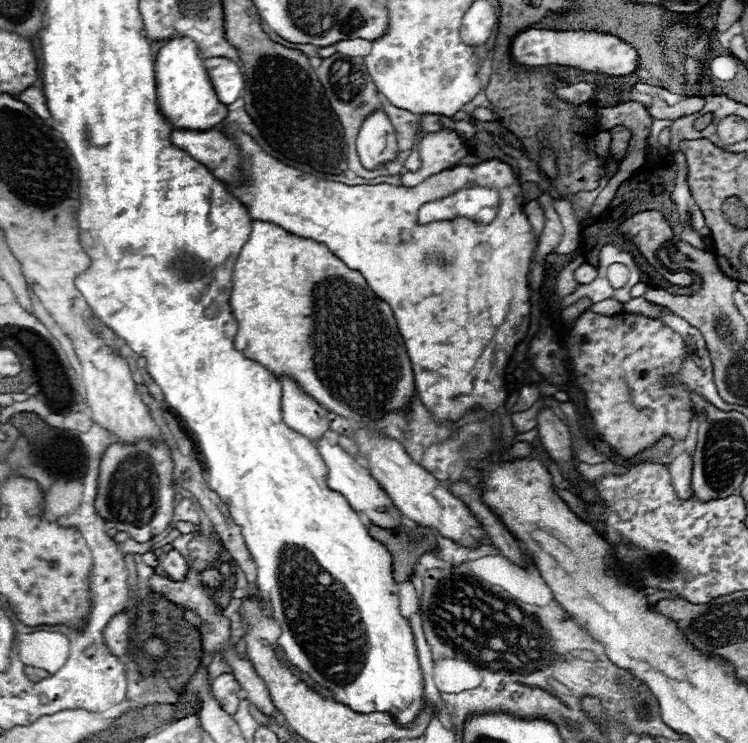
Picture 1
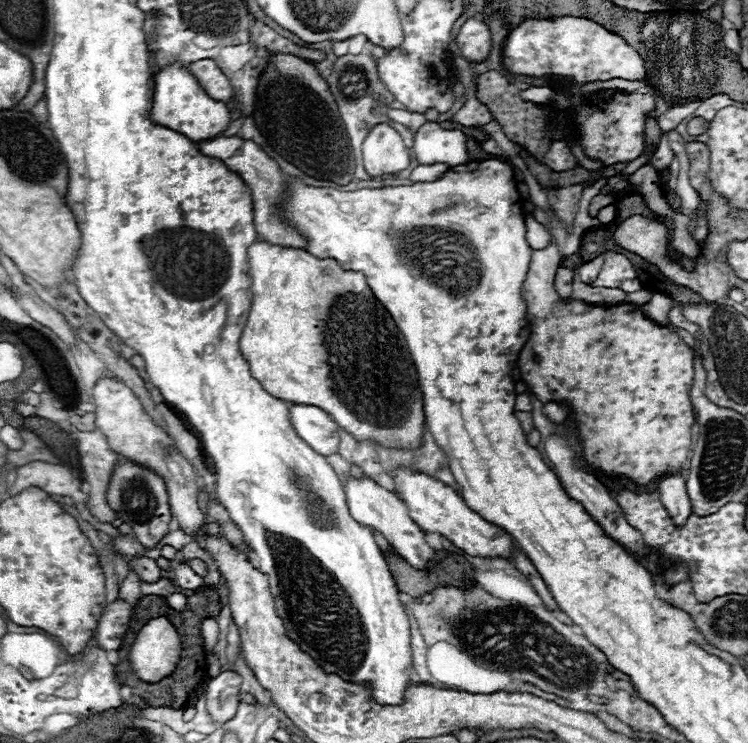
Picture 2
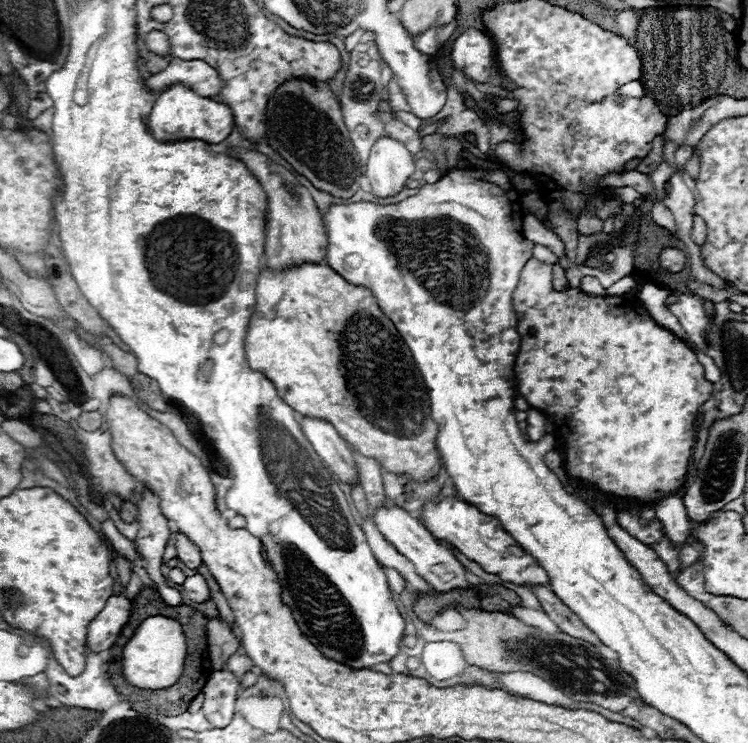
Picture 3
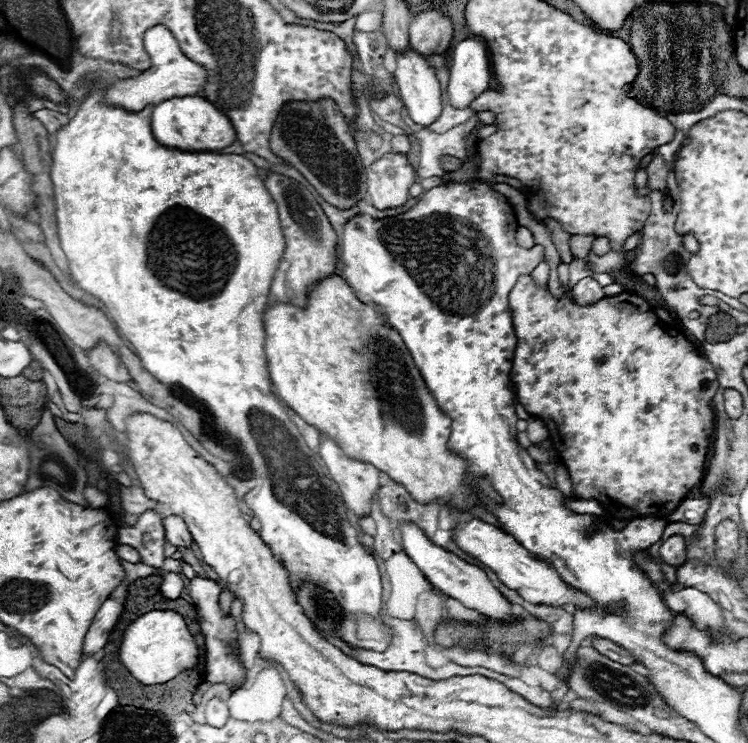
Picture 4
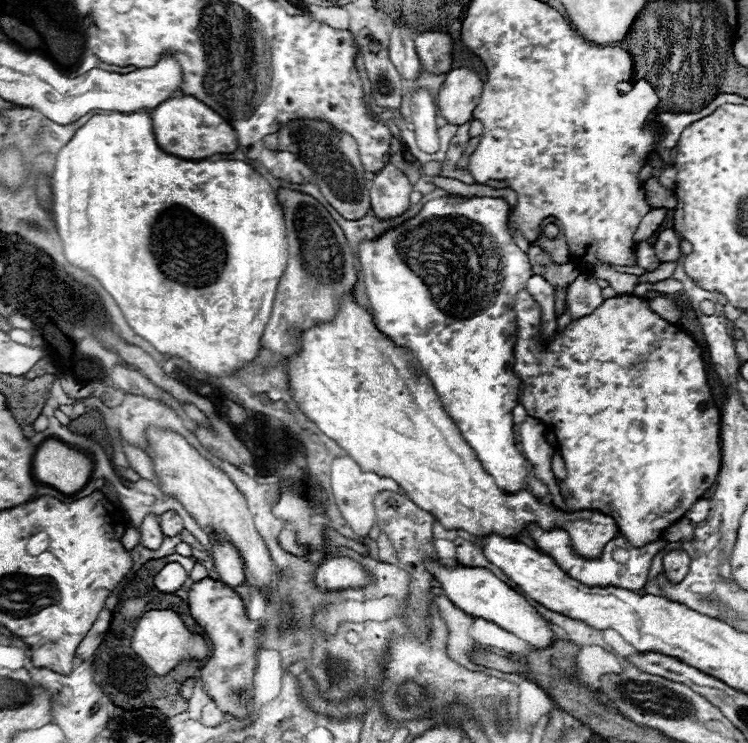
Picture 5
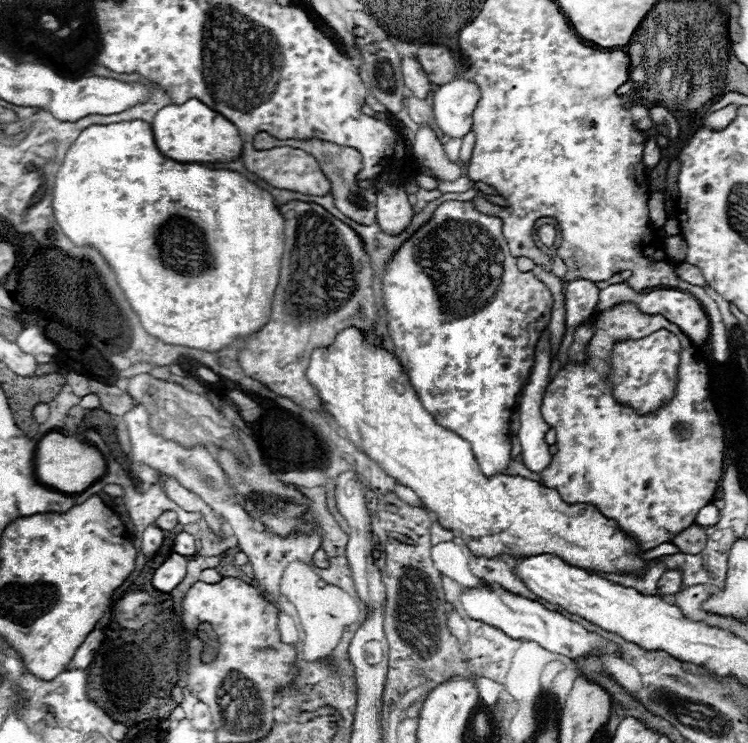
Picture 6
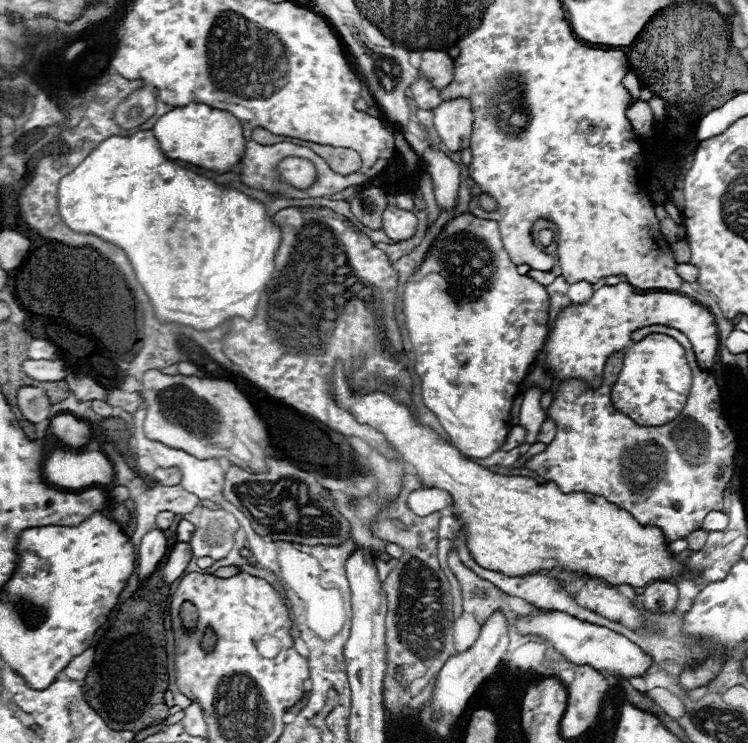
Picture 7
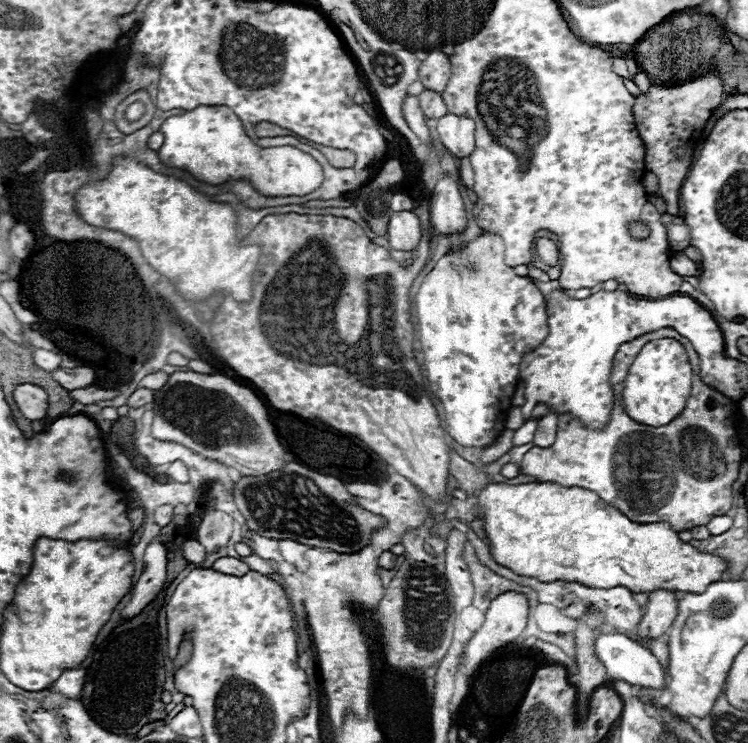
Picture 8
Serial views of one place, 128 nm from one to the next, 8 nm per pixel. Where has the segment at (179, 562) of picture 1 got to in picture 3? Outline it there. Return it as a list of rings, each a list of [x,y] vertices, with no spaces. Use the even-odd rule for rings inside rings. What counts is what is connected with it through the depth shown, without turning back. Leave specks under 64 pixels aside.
[[[200,574],[186,578],[186,582],[184,582],[182,586],[184,586],[184,592],[188,594],[188,598],[190,598],[192,602],[200,602],[200,604],[202,604],[202,602],[206,602],[206,600],[210,598],[210,594],[212,594],[206,578],[200,576]]]

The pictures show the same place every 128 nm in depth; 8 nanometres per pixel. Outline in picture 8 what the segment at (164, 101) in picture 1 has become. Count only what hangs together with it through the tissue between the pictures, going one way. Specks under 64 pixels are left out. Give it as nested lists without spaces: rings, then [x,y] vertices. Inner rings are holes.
[[[198,106],[196,110],[172,116],[160,126],[160,132],[164,134],[164,144],[158,150],[160,162],[170,168],[186,170],[196,180],[212,186],[224,184],[228,180],[248,180],[252,188],[262,196],[304,196],[314,192],[322,184],[322,166],[310,154],[294,146],[274,146],[274,148],[256,146],[246,134],[240,118],[226,106]]]

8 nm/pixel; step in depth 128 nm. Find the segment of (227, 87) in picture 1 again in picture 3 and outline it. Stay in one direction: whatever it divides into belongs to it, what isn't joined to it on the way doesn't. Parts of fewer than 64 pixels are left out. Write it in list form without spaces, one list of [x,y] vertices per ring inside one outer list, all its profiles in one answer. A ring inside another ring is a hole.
[[[172,58],[162,72],[152,74],[144,80],[144,86],[150,92],[162,92],[172,84],[184,84],[204,98],[212,98],[222,90],[222,80],[218,72],[204,60]]]

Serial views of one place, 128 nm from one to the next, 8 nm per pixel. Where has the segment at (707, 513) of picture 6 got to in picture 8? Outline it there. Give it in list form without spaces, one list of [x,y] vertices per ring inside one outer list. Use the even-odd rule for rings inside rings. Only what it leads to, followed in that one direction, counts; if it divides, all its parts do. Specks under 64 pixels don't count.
[[[714,516],[714,518],[706,524],[706,528],[710,530],[710,534],[714,534],[714,536],[724,534],[730,526],[732,526],[732,518],[728,518],[728,516]]]

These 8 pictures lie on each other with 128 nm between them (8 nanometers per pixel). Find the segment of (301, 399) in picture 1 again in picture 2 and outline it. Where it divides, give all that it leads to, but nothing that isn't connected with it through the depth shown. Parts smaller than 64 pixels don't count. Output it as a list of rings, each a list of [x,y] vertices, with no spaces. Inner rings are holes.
[[[292,404],[290,422],[298,436],[302,436],[302,440],[306,440],[306,444],[310,444],[310,448],[314,448],[318,454],[332,456],[338,452],[338,424],[324,410],[316,406]]]

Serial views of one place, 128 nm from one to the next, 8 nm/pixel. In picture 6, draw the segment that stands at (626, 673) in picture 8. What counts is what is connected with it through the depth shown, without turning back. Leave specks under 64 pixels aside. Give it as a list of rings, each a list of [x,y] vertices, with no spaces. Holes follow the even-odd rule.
[[[470,588],[468,592],[462,594],[462,606],[466,608],[466,614],[470,618],[484,620],[486,624],[500,628],[514,640],[532,640],[532,642],[540,644],[542,648],[562,654],[570,660],[586,658],[594,650],[606,652],[606,654],[618,654],[618,644],[608,642],[606,638],[598,636],[596,632],[588,632],[578,622],[568,620],[560,612],[552,612],[552,610],[544,608],[540,602],[510,594],[502,588]]]

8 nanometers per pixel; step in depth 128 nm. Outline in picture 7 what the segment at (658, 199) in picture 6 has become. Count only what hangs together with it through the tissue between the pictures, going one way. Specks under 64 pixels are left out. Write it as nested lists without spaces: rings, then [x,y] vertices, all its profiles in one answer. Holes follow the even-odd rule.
[[[654,206],[654,210],[656,210],[656,216],[660,220],[660,230],[662,230],[662,234],[666,236],[668,242],[678,242],[686,236],[686,232],[680,230],[680,226],[666,214],[666,210],[662,206]]]

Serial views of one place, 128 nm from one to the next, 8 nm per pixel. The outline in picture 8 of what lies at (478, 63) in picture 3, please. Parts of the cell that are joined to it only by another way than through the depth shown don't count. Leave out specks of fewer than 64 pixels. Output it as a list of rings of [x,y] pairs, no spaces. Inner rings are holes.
[[[446,114],[442,120],[438,120],[438,140],[456,156],[466,158],[474,152],[474,122],[466,116],[454,116]]]

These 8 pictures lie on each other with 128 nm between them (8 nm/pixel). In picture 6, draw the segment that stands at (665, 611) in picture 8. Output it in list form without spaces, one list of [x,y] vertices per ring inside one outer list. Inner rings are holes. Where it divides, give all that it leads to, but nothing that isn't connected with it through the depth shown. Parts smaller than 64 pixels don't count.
[[[668,570],[664,576],[658,580],[658,596],[674,596],[680,592],[682,586],[682,576],[678,570]]]

